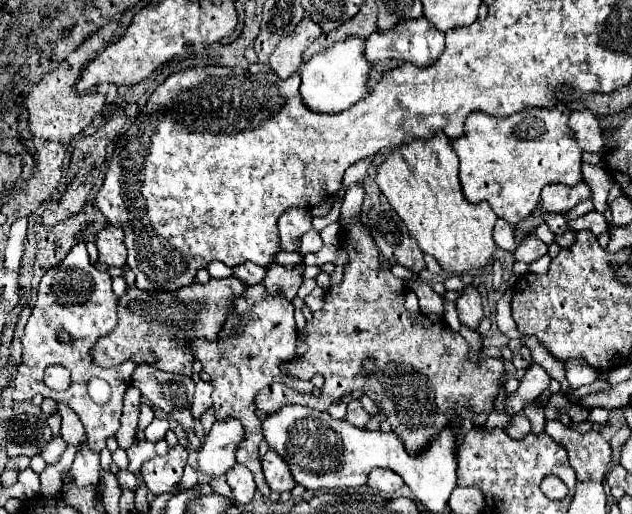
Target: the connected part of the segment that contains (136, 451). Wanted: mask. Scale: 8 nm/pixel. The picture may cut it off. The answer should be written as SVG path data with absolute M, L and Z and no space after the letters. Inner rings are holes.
M160 439L160 441L156 441L156 443L152 443L152 441L138 441L136 445L132 445L132 447L126 451L126 453L128 453L128 459L130 459L128 471L136 473L146 459L166 455L166 449L168 449L166 439Z

